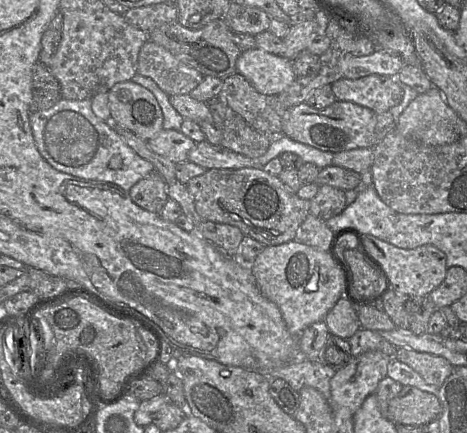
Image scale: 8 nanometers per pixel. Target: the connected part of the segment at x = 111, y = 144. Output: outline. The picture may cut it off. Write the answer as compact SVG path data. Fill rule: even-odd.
M60 98L48 109L30 112L33 139L42 158L54 169L88 181L116 185L124 191L155 171L152 163L140 157L114 130L111 122L97 117L90 99ZM114 155L122 158L121 168L111 169L109 161Z

